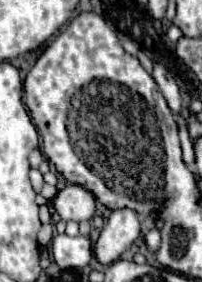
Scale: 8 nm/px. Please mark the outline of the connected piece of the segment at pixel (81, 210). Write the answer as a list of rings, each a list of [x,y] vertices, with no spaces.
[[[67,185],[55,195],[53,207],[63,221],[91,221],[95,213],[95,197],[81,185]]]

